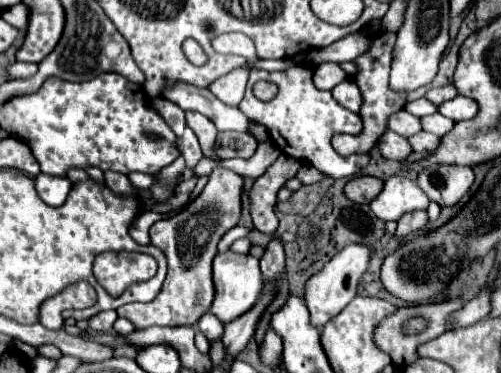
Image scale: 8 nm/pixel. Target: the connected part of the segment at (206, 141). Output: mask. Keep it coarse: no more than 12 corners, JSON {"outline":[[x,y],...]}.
{"outline":[[186,111],[186,125],[198,135],[204,157],[214,153],[218,134],[208,117]]}

